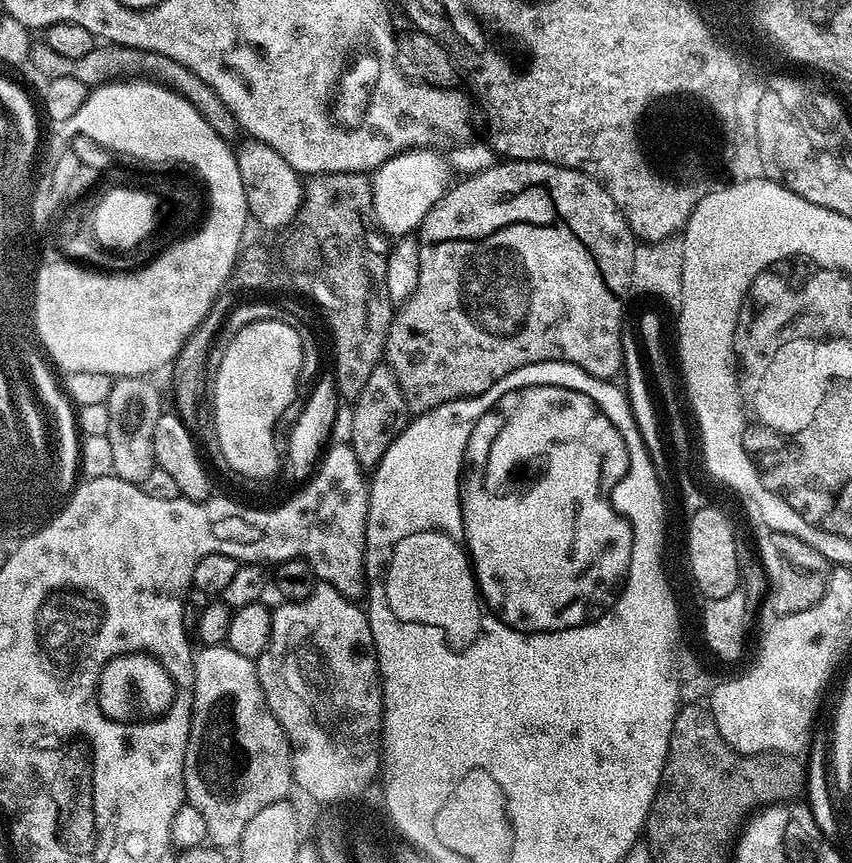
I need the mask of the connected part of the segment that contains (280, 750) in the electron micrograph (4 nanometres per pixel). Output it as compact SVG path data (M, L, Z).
M224 644L201 647L195 653L192 662L192 721L190 722L190 734L188 735L186 758L184 759L184 795L187 803L192 804L194 809L198 810L206 820L207 839L218 846L239 844L242 834L250 822L250 818L254 818L254 814L258 814L258 810L262 810L262 806L270 806L270 802L278 802L285 799L289 795L288 791L293 791L293 788L292 749L288 747L288 736L282 730L278 718L274 718L274 714L266 702L264 691L258 682L256 660L246 658L242 654L238 654L238 650L234 650Z

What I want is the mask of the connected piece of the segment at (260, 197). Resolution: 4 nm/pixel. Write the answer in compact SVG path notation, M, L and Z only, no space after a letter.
M251 138L245 141L241 148L235 149L235 153L238 174L242 174L242 190L246 190L249 217L264 228L287 229L295 221L300 203L304 201L301 173L295 172L290 162L286 162L286 158L282 158L282 154L269 144Z

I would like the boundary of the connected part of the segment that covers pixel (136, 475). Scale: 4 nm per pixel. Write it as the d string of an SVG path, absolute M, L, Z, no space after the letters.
M121 376L113 383L107 402L110 410L110 426L108 427L107 438L110 442L110 450L114 453L114 474L119 480L143 485L144 480L150 478L150 474L157 468L154 458L154 429L157 428L158 418L162 414L160 396L162 396L161 389L142 376Z

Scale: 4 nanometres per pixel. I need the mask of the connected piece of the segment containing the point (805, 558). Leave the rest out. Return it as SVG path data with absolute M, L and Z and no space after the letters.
M761 527L756 536L760 547L760 564L764 567L764 576L768 579L768 608L776 616L798 614L822 598L828 585L830 561L814 546L802 542L785 532L776 532L773 528Z

